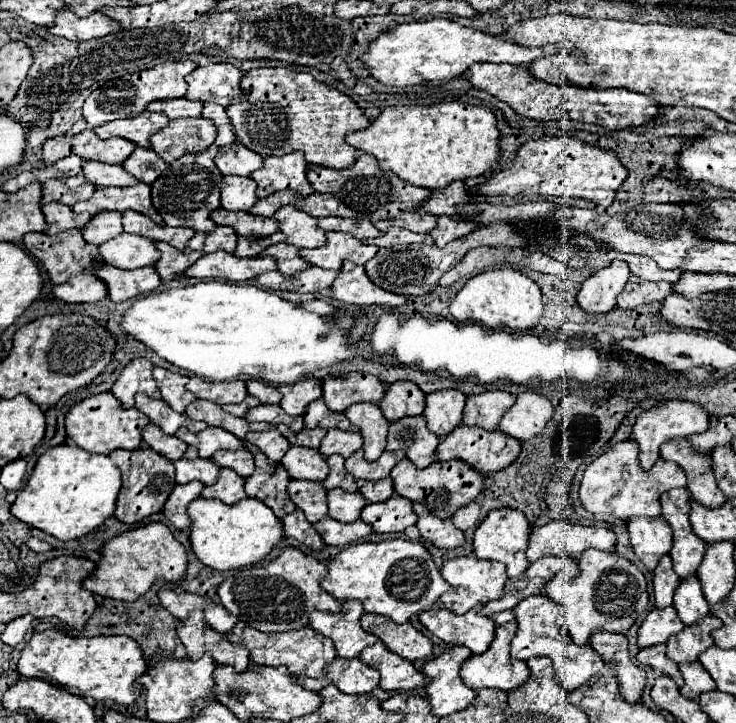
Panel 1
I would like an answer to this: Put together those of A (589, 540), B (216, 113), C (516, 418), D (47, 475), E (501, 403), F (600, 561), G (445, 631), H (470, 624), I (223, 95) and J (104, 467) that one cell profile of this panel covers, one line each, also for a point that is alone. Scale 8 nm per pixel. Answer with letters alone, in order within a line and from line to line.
A
B
C
D J
E
F
G H
I

